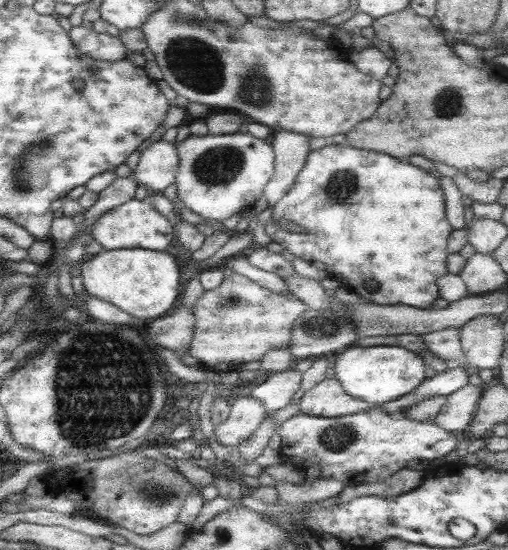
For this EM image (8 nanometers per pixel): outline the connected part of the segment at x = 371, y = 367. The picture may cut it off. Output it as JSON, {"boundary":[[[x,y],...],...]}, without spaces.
{"boundary":[[[400,346],[345,349],[335,355],[335,379],[349,396],[365,404],[388,404],[412,393],[426,379],[427,363],[418,354]]]}

